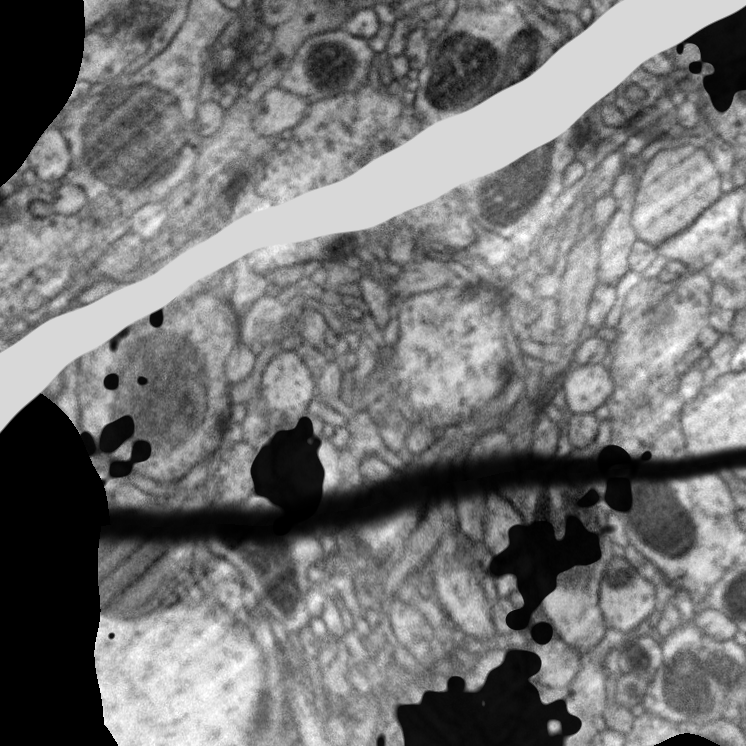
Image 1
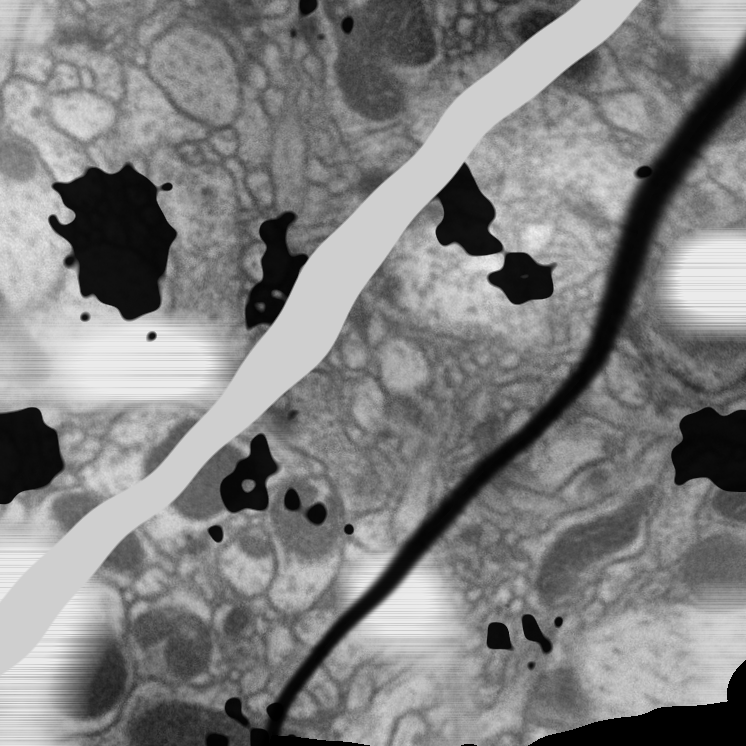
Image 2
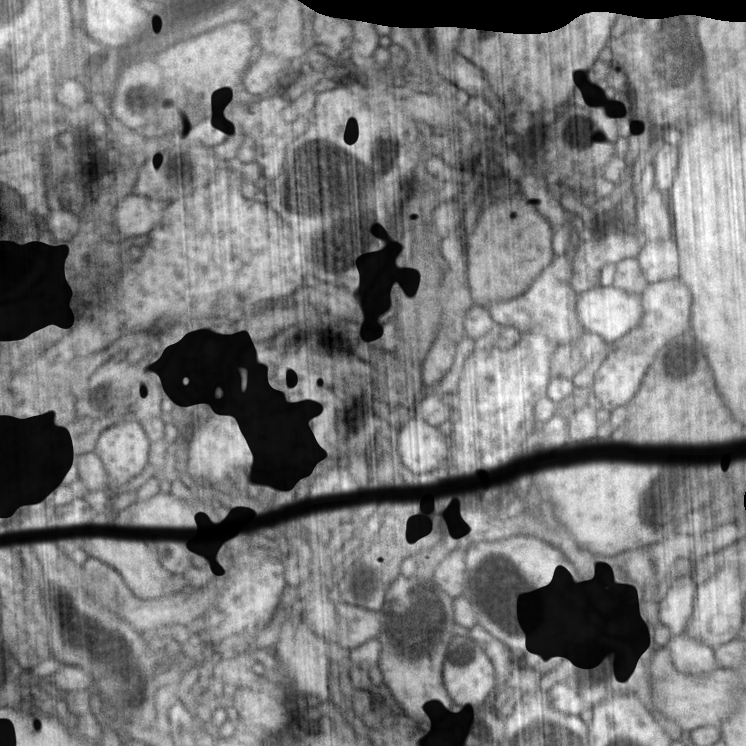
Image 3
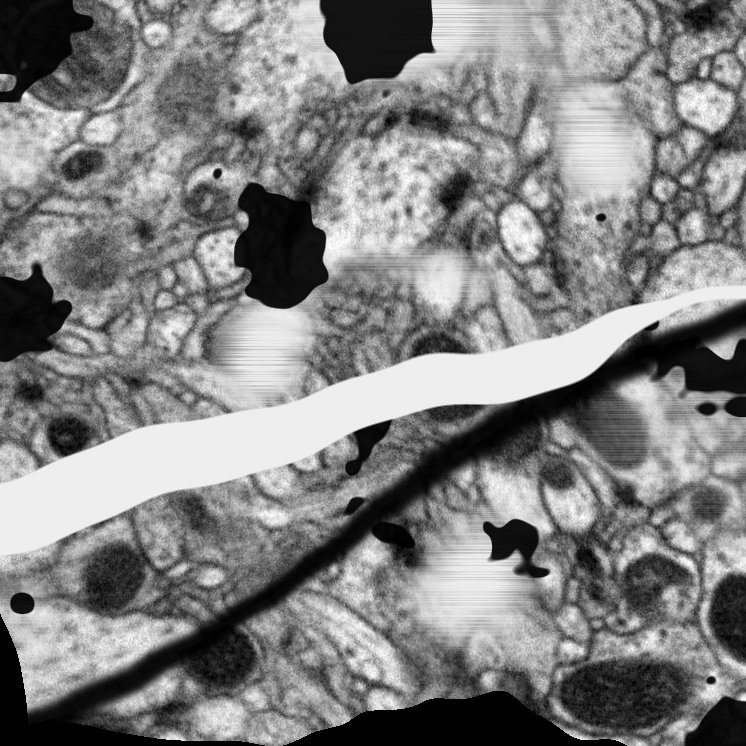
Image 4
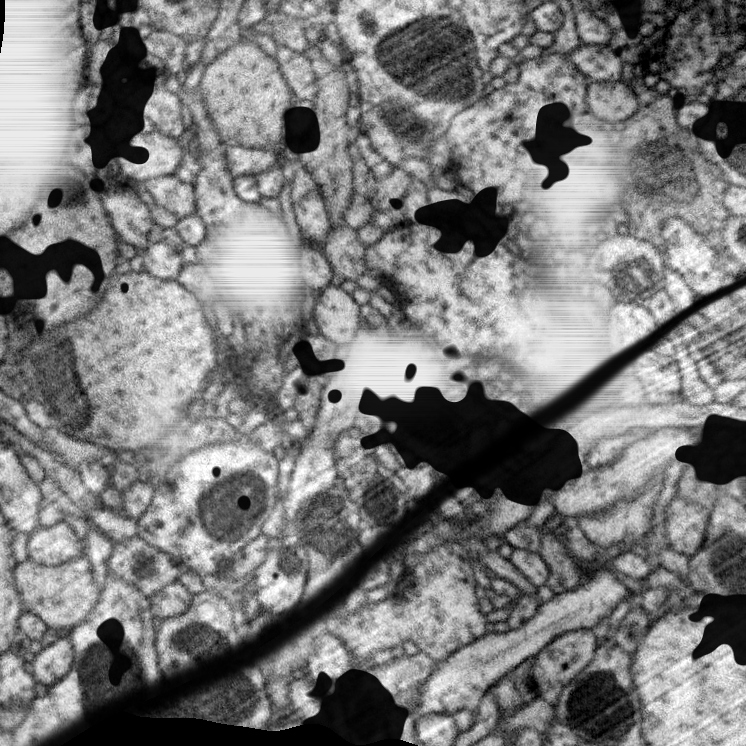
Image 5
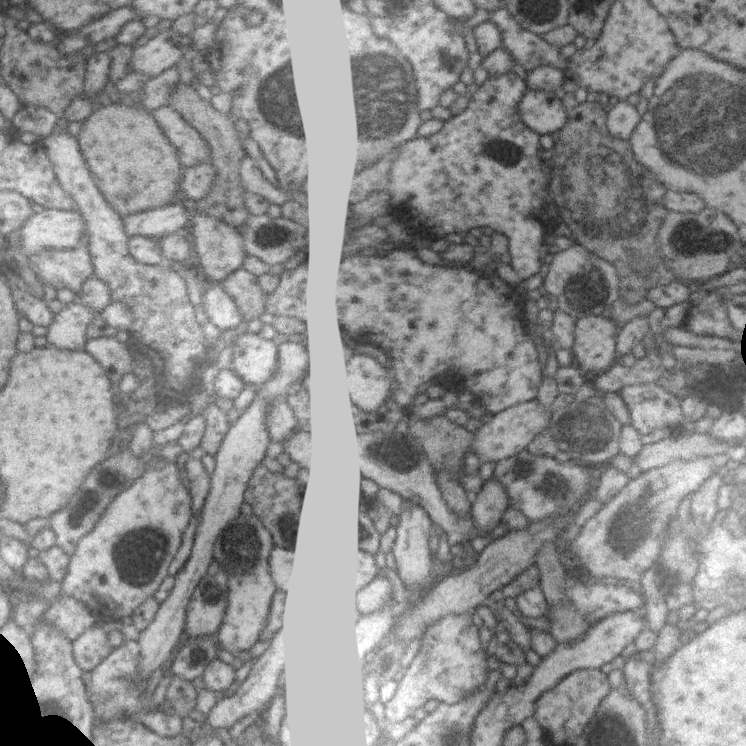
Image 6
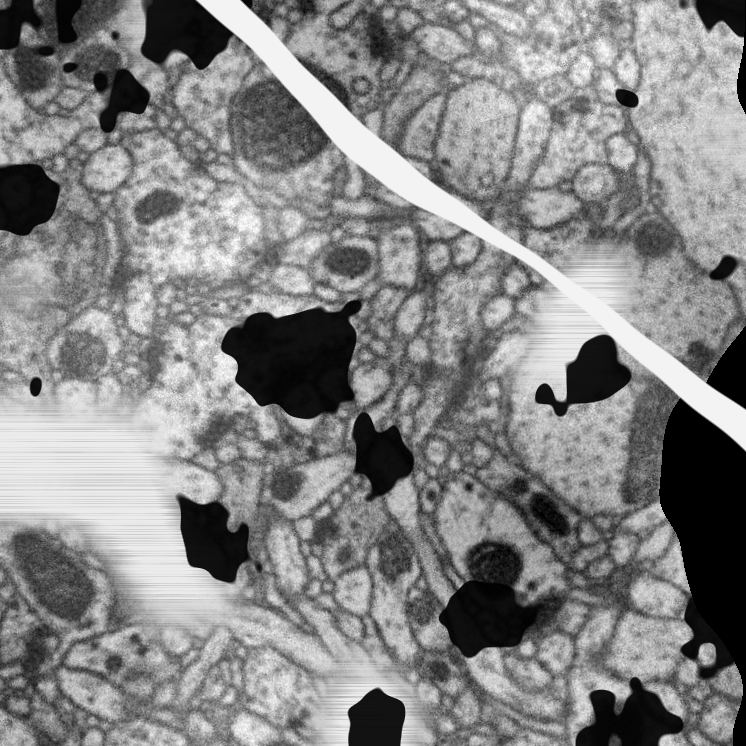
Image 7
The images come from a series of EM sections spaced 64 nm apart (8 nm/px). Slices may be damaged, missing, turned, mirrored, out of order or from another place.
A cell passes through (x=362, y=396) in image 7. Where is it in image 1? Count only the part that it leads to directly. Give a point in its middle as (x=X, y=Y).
(x=588, y=389)

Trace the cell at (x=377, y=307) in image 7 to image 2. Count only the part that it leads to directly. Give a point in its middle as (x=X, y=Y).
(x=317, y=202)

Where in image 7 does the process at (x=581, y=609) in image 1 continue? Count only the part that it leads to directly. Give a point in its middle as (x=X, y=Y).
(x=393, y=566)

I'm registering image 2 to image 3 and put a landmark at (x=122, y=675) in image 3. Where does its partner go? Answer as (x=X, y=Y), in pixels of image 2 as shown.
(x=564, y=565)

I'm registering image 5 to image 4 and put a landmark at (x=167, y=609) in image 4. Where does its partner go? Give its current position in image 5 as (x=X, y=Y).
(x=684, y=599)

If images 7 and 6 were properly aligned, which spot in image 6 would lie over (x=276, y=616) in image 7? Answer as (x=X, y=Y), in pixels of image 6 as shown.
(x=433, y=588)

